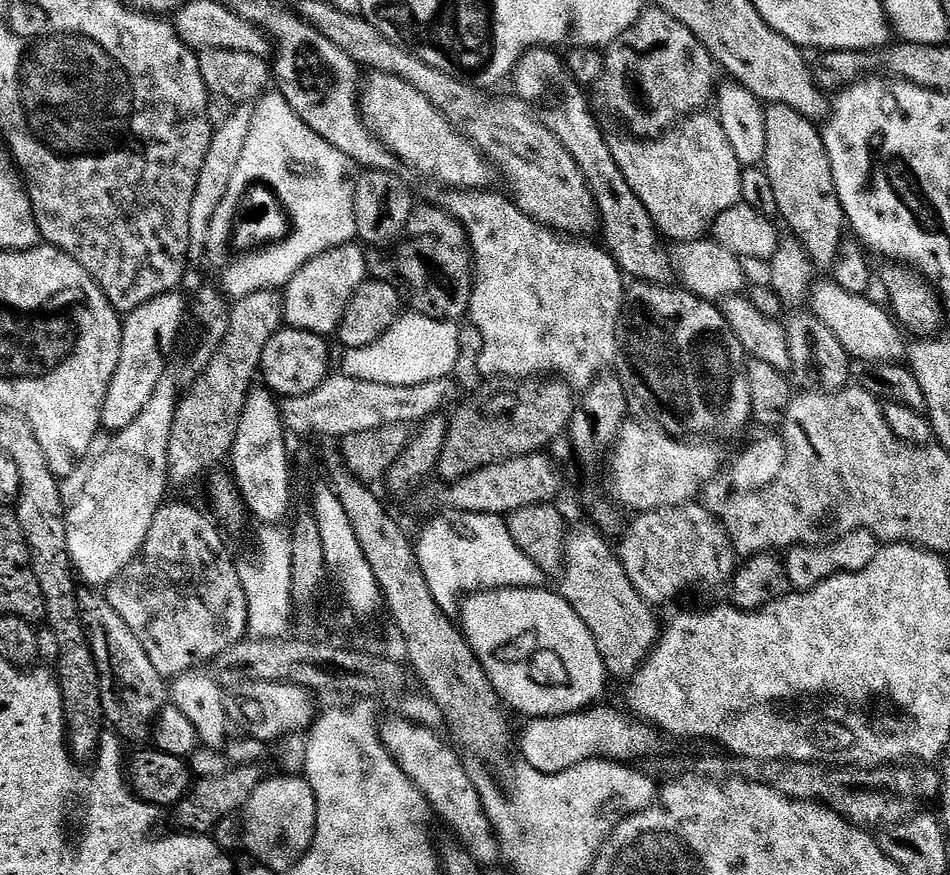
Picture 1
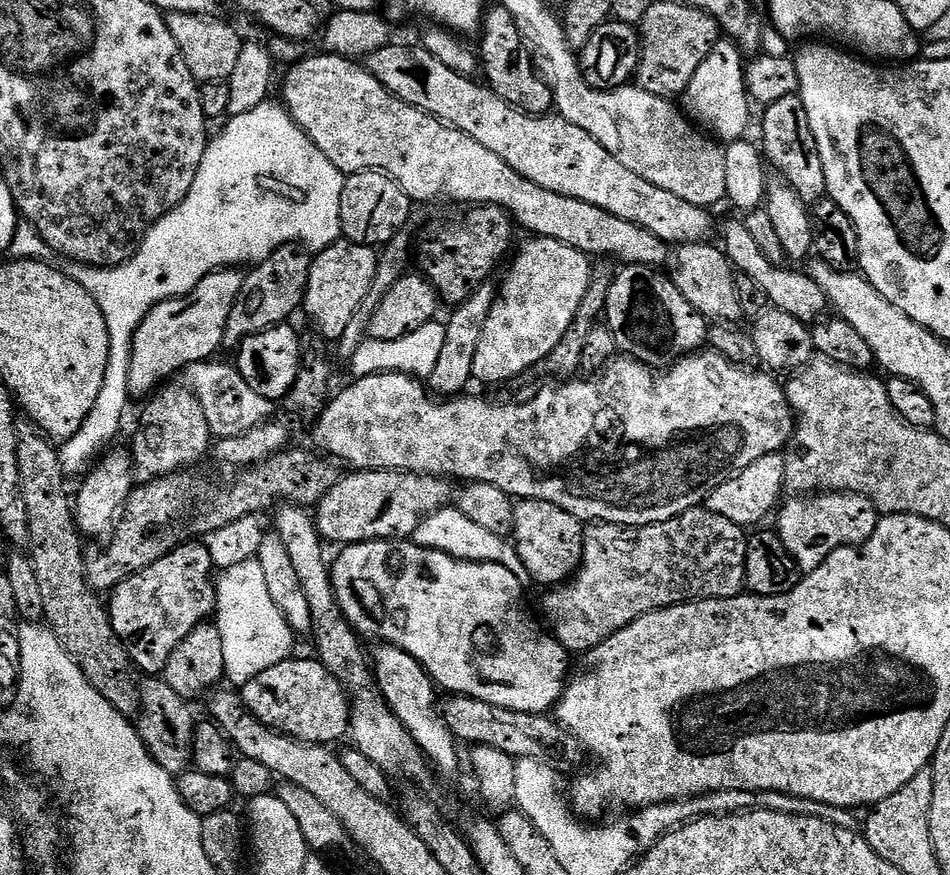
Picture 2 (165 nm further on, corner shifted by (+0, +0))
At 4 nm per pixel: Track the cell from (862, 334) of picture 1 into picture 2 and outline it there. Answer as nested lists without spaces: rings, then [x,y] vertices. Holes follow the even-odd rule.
[[[736,222],[736,224],[729,226],[724,236],[724,244],[722,243],[722,248],[728,259],[732,261],[735,271],[737,273],[745,272],[745,274],[748,275],[766,295],[768,295],[769,301],[767,303],[771,305],[771,307],[782,310],[786,314],[794,314],[794,318],[798,318],[805,322],[812,322],[817,318],[820,318],[815,318],[815,316],[822,315],[824,307],[829,307],[830,303],[827,294],[813,276],[811,276],[807,271],[791,272],[791,270],[788,269],[788,266],[777,266],[770,263],[770,261],[768,261],[768,259],[766,259],[766,257],[758,250],[758,242],[754,242],[754,238],[750,238],[750,230],[746,230],[746,226],[743,222]]]

